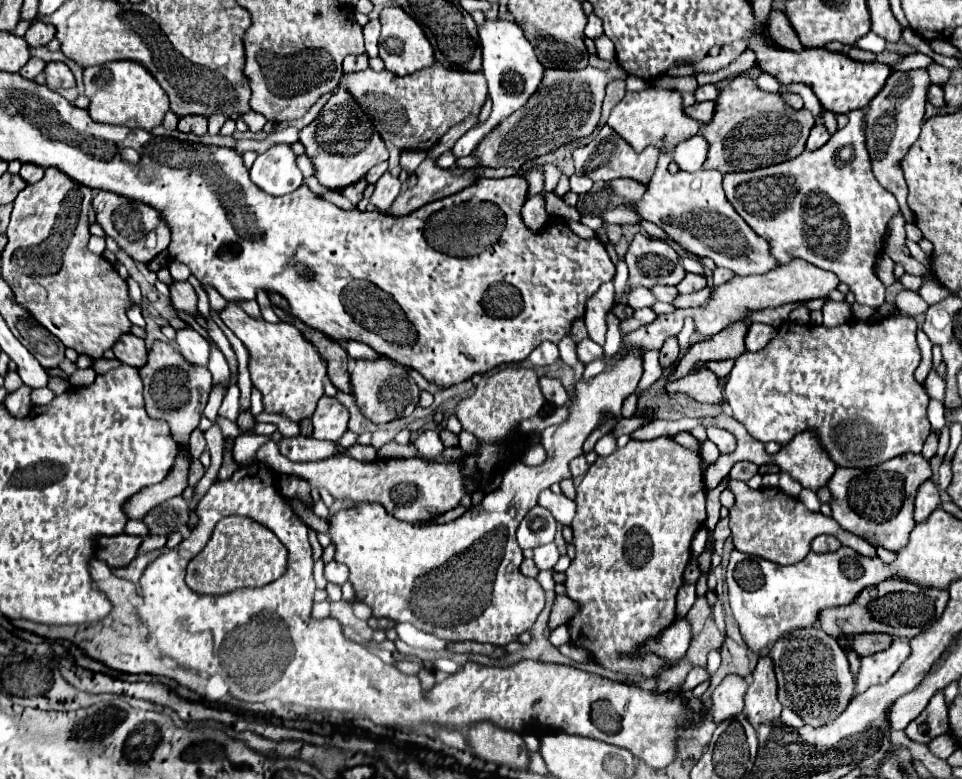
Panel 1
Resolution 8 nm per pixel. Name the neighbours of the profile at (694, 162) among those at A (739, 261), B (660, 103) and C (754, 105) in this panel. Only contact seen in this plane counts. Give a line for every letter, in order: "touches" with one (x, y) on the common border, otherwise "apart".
A: touches (690, 171)
B: touches (685, 139)
C: touches (707, 148)

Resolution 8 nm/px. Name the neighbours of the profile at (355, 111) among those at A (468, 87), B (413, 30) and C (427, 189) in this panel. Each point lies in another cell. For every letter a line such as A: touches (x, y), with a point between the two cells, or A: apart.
A: touches (364, 111)
B: apart
C: apart

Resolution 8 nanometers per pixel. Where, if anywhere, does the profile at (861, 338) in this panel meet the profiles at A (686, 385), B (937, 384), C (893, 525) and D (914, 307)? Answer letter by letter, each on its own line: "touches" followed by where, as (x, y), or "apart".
A: touches (722, 392)
B: touches (926, 391)
C: touches (880, 463)
D: touches (905, 313)

